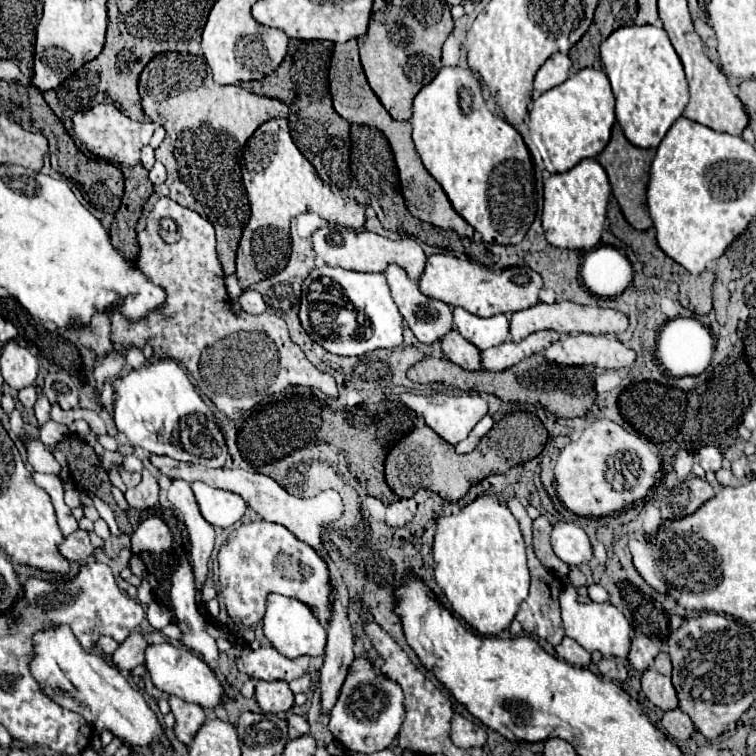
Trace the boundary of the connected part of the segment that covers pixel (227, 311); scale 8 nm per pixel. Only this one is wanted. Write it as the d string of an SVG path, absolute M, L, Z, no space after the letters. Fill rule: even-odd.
M161 197L153 205L147 227L139 231L137 241L141 245L137 265L147 277L167 289L167 303L137 323L129 323L119 313L113 313L113 343L121 343L125 349L143 349L149 343L155 357L183 363L197 381L199 391L203 391L229 419L239 419L261 399L295 385L319 389L329 399L337 399L335 377L319 371L305 357L301 347L291 341L289 329L281 317L271 313L233 313L215 251L215 229L205 217L169 197ZM163 217L171 217L177 223L179 241L173 245L167 245L159 237L159 221Z

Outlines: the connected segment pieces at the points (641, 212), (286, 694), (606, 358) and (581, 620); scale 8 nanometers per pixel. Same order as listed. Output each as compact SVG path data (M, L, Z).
M617 123L613 125L611 141L597 155L597 161L603 165L603 169L607 169L607 175L609 175L611 187L613 187L613 195L617 197L625 219L635 229L641 229L641 231L653 227L653 221L647 211L647 183L649 183L649 169L651 169L653 157L655 157L655 149L641 149L641 147L635 147L633 143L629 143Z
M257 681L255 701L265 713L285 713L293 707L293 693L285 681Z
M567 335L555 341L545 357L561 365L595 365L603 369L621 369L635 363L635 351L619 339L607 335Z
M571 587L563 589L559 601L561 601L561 617L563 617L565 635L575 639L583 649L587 649L589 653L601 651L603 657L625 657L629 653L629 645L631 645L629 621L609 601L577 603L577 593Z

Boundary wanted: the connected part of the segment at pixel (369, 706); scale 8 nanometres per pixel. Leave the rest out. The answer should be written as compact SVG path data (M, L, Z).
M355 657L341 685L337 703L333 705L329 715L331 715L329 731L349 751L375 753L375 751L387 749L399 733L399 727L405 719L403 691L395 681L379 673L367 657Z

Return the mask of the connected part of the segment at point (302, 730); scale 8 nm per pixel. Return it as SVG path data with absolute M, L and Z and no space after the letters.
M289 715L287 721L289 721L289 739L297 739L297 737L309 733L309 723L307 723L305 717Z

